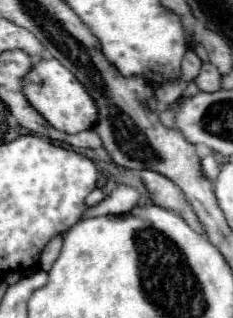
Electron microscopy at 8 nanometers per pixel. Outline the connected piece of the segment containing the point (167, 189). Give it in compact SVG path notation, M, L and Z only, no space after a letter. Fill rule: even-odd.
M142 169L140 171L140 177L150 193L150 199L156 203L156 205L162 205L164 209L172 209L172 211L178 211L182 213L184 221L188 221L188 225L198 231L198 233L204 233L202 229L202 223L198 221L198 217L194 215L194 211L190 209L188 201L184 199L182 191L164 175L156 173L156 171L150 171L150 169Z

